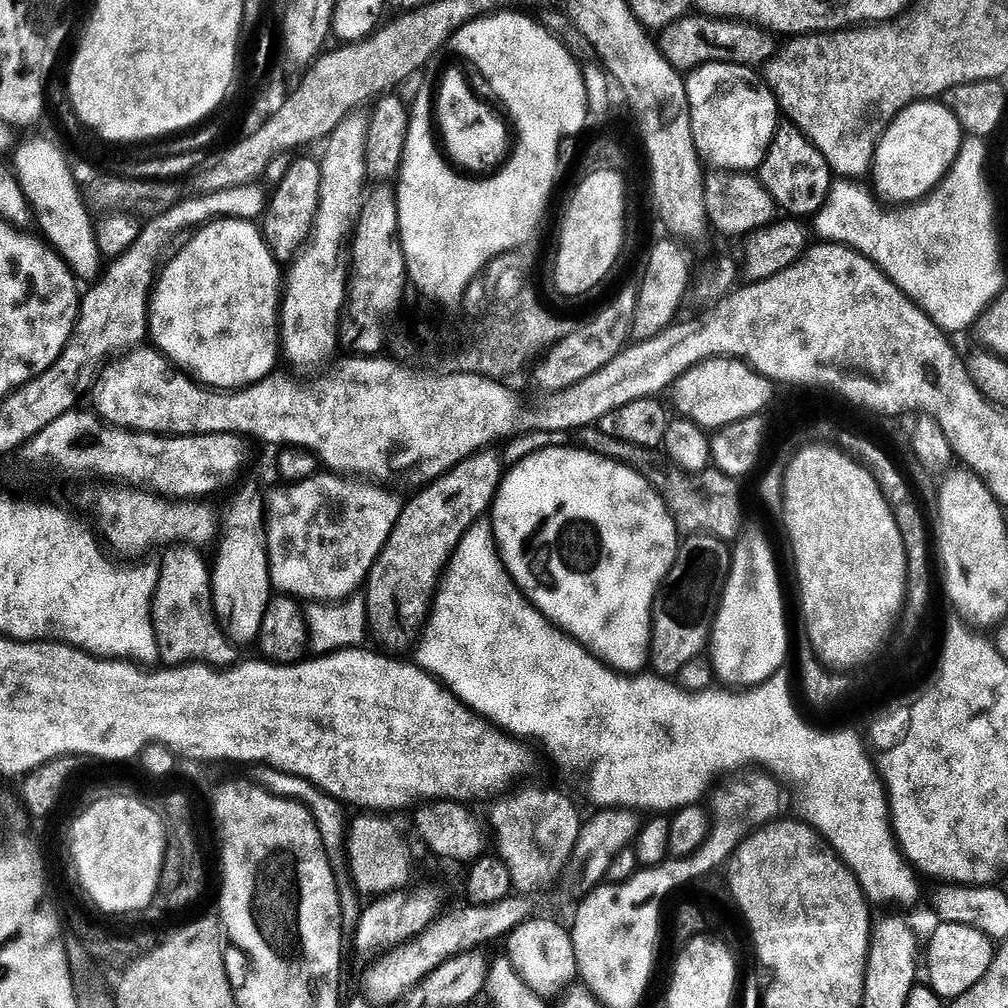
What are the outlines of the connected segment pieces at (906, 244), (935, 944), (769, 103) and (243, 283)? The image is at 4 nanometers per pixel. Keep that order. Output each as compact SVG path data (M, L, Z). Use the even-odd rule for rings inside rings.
M836 192L836 196L828 197L832 200L832 216L836 216L836 220L848 220L848 224L856 224L856 220L860 220L860 228L848 228L848 240L856 240L856 251L869 256L875 264L884 269L945 333L964 332L968 327L971 329L1005 287L1004 276L1000 273L1000 240L996 237L998 208L996 204L988 208L990 200L984 200L984 192L940 192L940 196L929 194L919 202L909 203L907 206L888 206L886 212L860 212L860 208L856 208L856 204L860 204L860 200L856 200L856 192Z
M937 923L928 944L927 983L942 1001L959 1001L990 970L994 955L994 944L990 937L970 924Z
M713 58L708 63L701 64L686 81L686 103L692 107L690 123L695 128L700 148L707 155L709 152L728 165L740 168L738 170L759 169L774 144L773 137L778 132L776 123L780 120L780 108L776 105L776 96L768 89L767 82L746 62L736 62L736 78L734 78L734 62L728 58L724 60ZM734 82L736 82L736 98L730 96L734 94L730 92L730 88L734 90L734 86L730 86Z
M217 218L196 233L197 236L173 258L168 264L168 269L161 271L158 283L154 289L154 299L151 301L151 335L160 336L154 342L155 347L168 357L177 369L185 373L194 374L195 379L201 385L213 390L239 390L257 380L263 380L265 376L273 375L276 359L282 356L282 272L280 276L280 264L272 253L266 237L260 233L259 223L252 220Z

